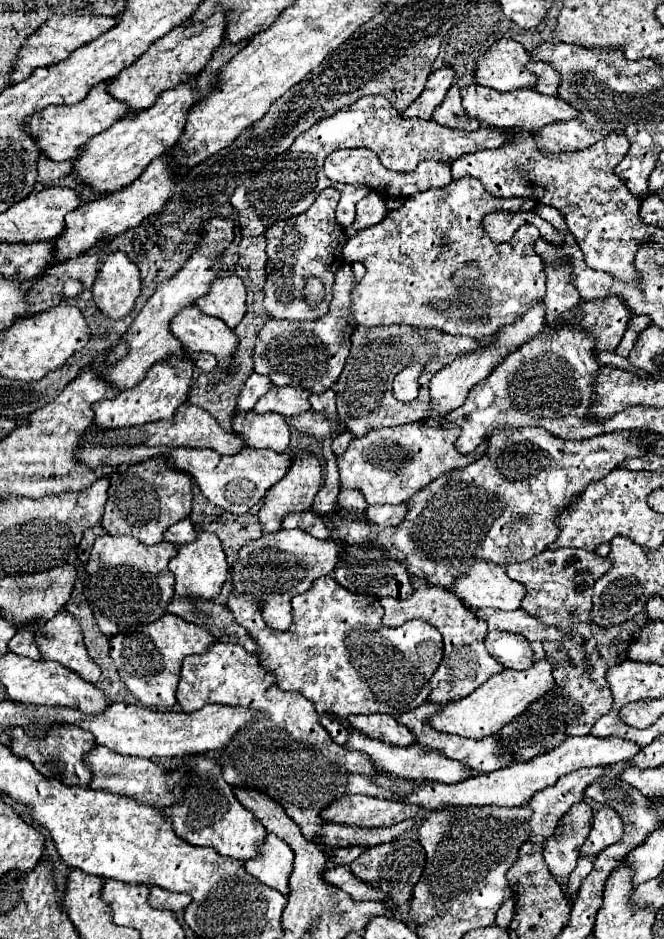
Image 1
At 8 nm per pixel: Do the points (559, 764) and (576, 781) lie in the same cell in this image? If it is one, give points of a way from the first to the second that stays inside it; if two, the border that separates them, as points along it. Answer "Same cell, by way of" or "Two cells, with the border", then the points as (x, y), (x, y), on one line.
Two cells, with the border (528, 804), (529, 800), (538, 791), (553, 787), (560, 777), (572, 771), (597, 766), (610, 766)

